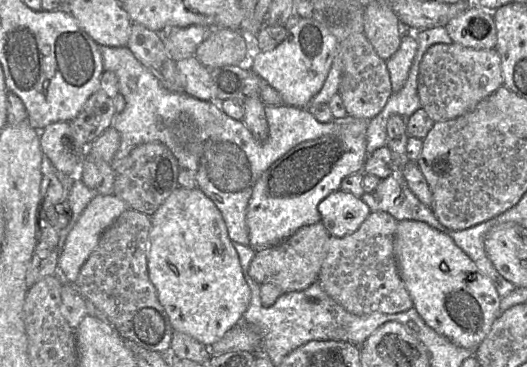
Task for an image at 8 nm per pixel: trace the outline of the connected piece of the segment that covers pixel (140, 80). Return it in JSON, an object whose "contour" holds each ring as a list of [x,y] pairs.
{"contour":[[[99,45],[104,70],[112,71],[118,78],[119,92],[124,96],[125,108],[122,112],[116,113],[113,118],[112,127],[115,128],[121,137],[121,143],[112,161],[112,172],[109,173],[97,188],[87,187],[80,176],[70,176],[54,169],[49,170],[42,166],[42,174],[54,171],[63,186],[65,196],[68,196],[68,203],[71,207],[71,219],[68,225],[59,231],[59,242],[57,250],[59,254],[63,249],[65,241],[77,223],[80,215],[90,203],[90,201],[98,195],[114,194],[114,166],[121,161],[138,145],[160,142],[167,146],[178,160],[180,169],[189,170],[195,177],[197,188],[199,188],[207,197],[209,197],[217,206],[222,214],[225,222],[228,236],[231,242],[237,242],[242,245],[249,245],[249,232],[246,224],[246,212],[249,200],[251,198],[253,188],[261,175],[278,159],[284,156],[295,146],[315,140],[324,136],[333,135],[337,132],[340,125],[334,119],[329,123],[321,123],[305,108],[299,108],[286,104],[277,106],[266,105],[264,113],[269,125],[269,136],[265,141],[257,141],[250,130],[242,120],[235,120],[226,115],[220,108],[217,101],[204,101],[192,97],[186,93],[175,93],[166,89],[145,67],[127,47],[109,47]]]}

